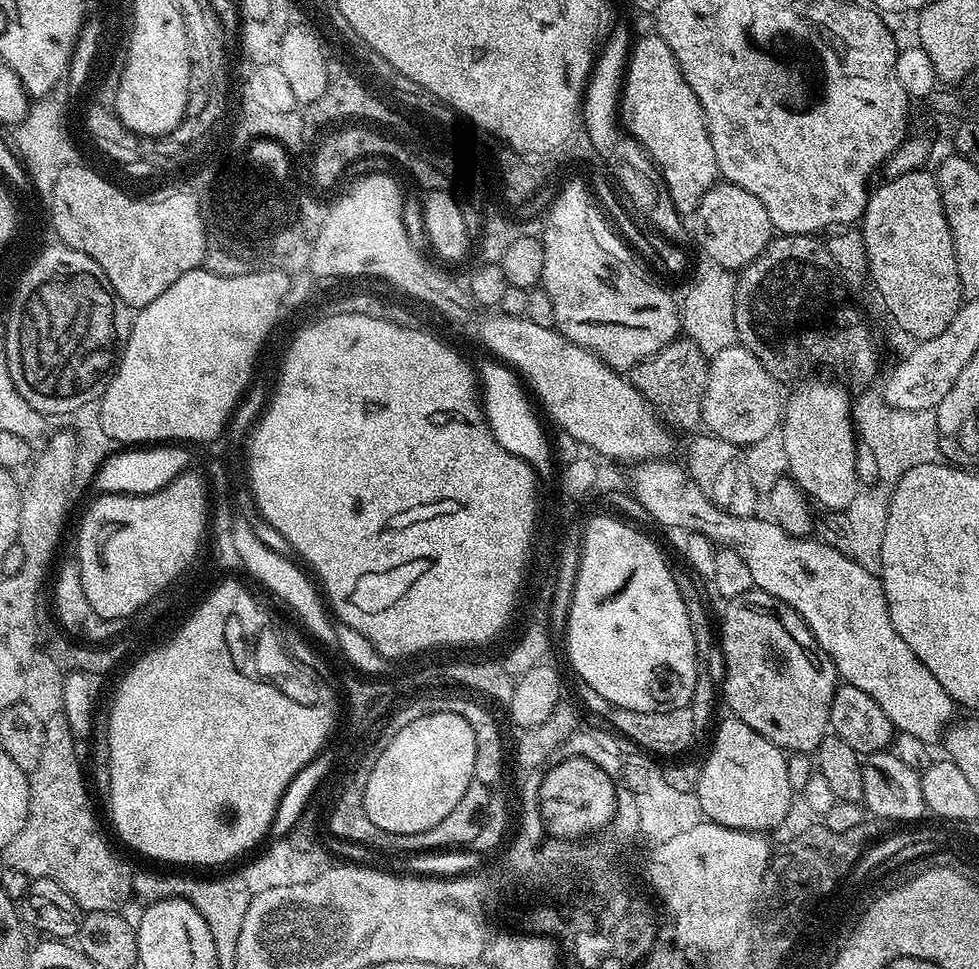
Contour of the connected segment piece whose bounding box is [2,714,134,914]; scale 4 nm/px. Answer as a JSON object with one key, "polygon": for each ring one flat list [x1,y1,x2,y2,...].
{"polygon":[[67,715,45,720,46,742,42,742,42,759,28,777,30,790,30,806,26,826,18,830,18,834,2,850,3,867,20,871,33,880,50,878,78,902,81,913,114,912,123,909,128,899,133,899,133,869,128,869,118,857,112,853,106,837,100,833,100,824,96,821,96,812,92,809,92,800,88,797,88,788,84,785,86,772,80,769,80,760,76,757,78,745,73,736,73,726]]}

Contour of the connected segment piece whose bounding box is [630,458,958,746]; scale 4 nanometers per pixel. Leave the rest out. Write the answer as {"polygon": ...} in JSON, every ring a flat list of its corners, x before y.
{"polygon":[[671,459,663,460,645,460,633,467,630,472,630,492,636,495,636,500,657,520,660,524,665,524,668,528,681,528,684,534,697,532,706,538,710,538,712,543,721,547,734,550,734,554,738,554,738,558,742,558,742,562,746,562,747,568,750,569,750,578,753,585,759,591,770,594,774,598,778,598,786,606,790,606,806,622,806,626,812,631,812,637,820,643,820,648,834,662,836,667,836,675,845,684,853,684,858,686,858,690,862,690,862,694,870,694,870,698,874,698,874,702,878,702,878,706,882,706,882,710,886,710,886,718,890,718,893,729,896,732,905,732,906,734,914,734,914,738,922,738,922,742,926,742,932,746,943,737,953,723,952,715,958,711,958,705,950,694,946,694,946,690,938,682,938,678,934,678,934,674,930,674,930,670,926,670,926,666,914,654,914,650,910,650,910,646,906,646,906,642,902,642,902,634,898,634,898,630,894,630,894,622,890,622,890,614,888,613,888,603,886,602,886,594,884,587,880,581,879,575,873,569,864,568,851,556,842,554,838,550,831,548,829,544,825,544,819,538,809,538,806,536,795,536,788,534,786,530,782,530,782,526,778,526,770,518,759,520,759,515,751,516,735,516,726,510,719,508,714,502,710,502,710,498,706,498,706,494,702,494,702,490,689,477,687,467,671,464]]}

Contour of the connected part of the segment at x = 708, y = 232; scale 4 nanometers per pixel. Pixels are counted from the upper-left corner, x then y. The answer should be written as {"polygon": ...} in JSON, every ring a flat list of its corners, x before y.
{"polygon":[[717,182,702,198,694,213,700,219,696,228,696,240,700,248,709,256,711,263,717,268,742,270,750,262,754,262,764,252,765,246,774,238,774,229,770,222,770,214,766,214,766,206,750,194,750,190,742,190,742,186]]}

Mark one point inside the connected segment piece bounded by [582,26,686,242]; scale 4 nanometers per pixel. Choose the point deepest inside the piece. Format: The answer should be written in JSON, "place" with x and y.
{"place":[634,169]}

